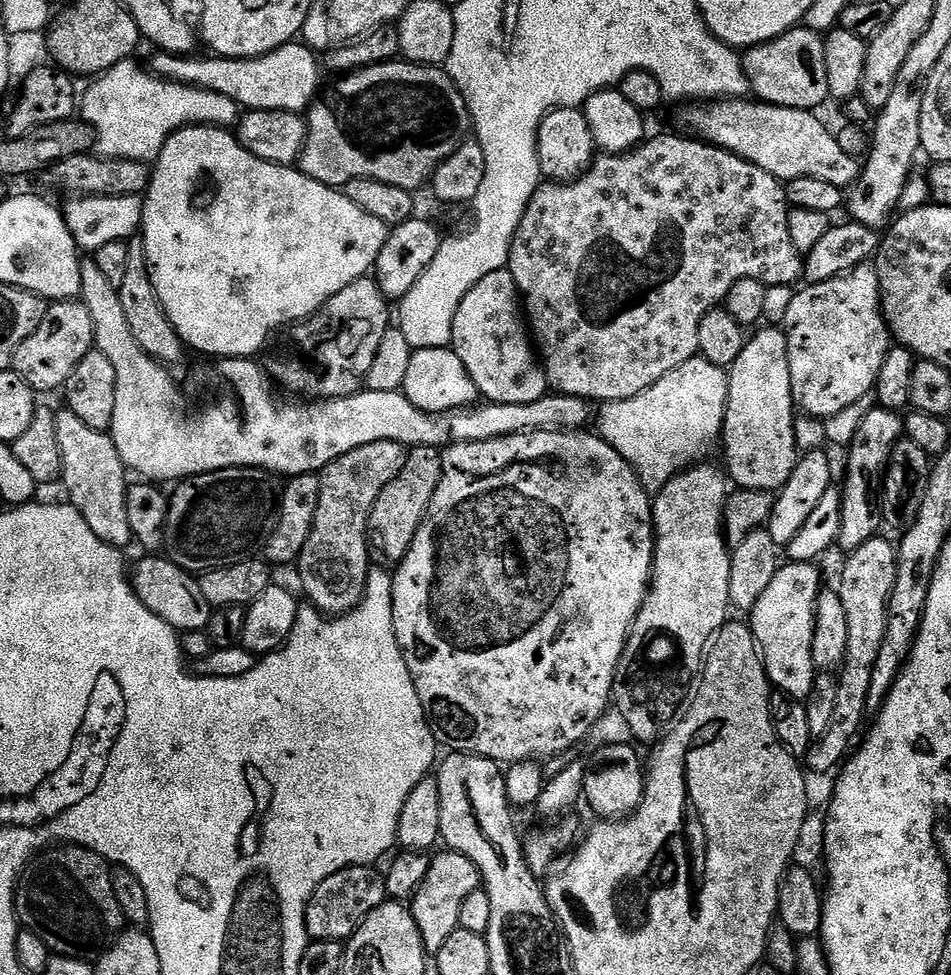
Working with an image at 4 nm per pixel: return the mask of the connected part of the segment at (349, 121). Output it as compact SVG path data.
M397 58L385 64L358 68L333 80L336 81L317 95L306 113L308 133L298 161L299 171L328 188L340 190L354 178L374 178L415 193L416 188L423 184L425 187L431 181L432 172L454 154L473 131L466 102L443 67L409 64Z

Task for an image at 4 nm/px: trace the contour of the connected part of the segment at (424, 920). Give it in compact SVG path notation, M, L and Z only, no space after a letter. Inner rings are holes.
M437 851L432 856L430 870L426 878L422 878L422 886L418 886L410 901L412 917L422 934L424 947L432 954L442 950L446 938L450 938L450 934L454 934L460 927L462 902L466 902L467 895L482 884L480 872L474 866L474 862L470 862L470 858L466 858L460 852L443 851Z

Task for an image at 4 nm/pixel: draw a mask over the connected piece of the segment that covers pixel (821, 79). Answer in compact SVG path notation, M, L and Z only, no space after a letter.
M797 26L770 42L755 44L743 53L742 59L751 95L757 101L809 110L819 109L819 104L829 103L826 50L821 33Z

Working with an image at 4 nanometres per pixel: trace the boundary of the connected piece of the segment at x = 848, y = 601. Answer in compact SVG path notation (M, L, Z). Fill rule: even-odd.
M877 534L872 539L862 542L858 550L847 553L845 560L848 561L840 572L838 591L842 598L842 607L846 610L850 638L846 638L846 658L838 670L840 685L838 686L838 702L834 705L834 716L830 718L830 726L824 736L819 737L808 750L806 768L809 773L828 772L831 768L839 769L852 738L860 728L860 722L864 716L866 717L870 674L874 670L874 658L878 658L878 650L882 646L882 638L886 632L888 599L898 572L897 545L893 541L891 544L890 541L883 540L882 536Z

